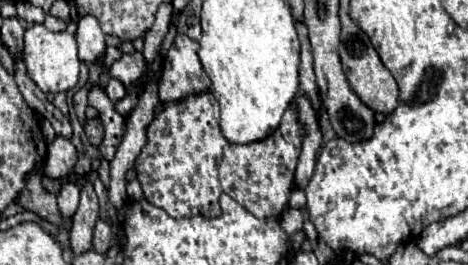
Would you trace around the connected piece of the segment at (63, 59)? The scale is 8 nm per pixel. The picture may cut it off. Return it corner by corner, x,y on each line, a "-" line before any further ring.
43,24
31,26
23,36
23,62
27,68
27,76
45,92
57,94
71,90
79,80
79,58
77,58
77,42
67,32
51,32

